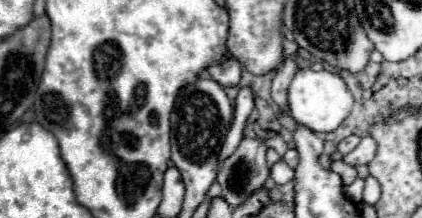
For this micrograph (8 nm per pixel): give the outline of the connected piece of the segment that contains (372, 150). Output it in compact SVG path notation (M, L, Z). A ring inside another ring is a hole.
M364 136L362 142L350 154L344 156L344 162L348 162L350 166L360 166L372 162L374 156L376 156L376 140L372 136Z

